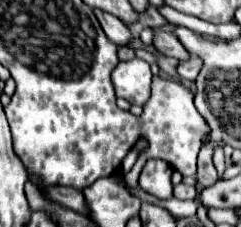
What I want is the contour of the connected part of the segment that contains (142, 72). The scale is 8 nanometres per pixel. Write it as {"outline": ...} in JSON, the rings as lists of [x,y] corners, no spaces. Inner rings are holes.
{"outline":[[[133,58],[119,62],[111,72],[111,82],[117,98],[125,98],[131,104],[143,106],[149,100],[151,90],[151,70],[145,60]]]}

